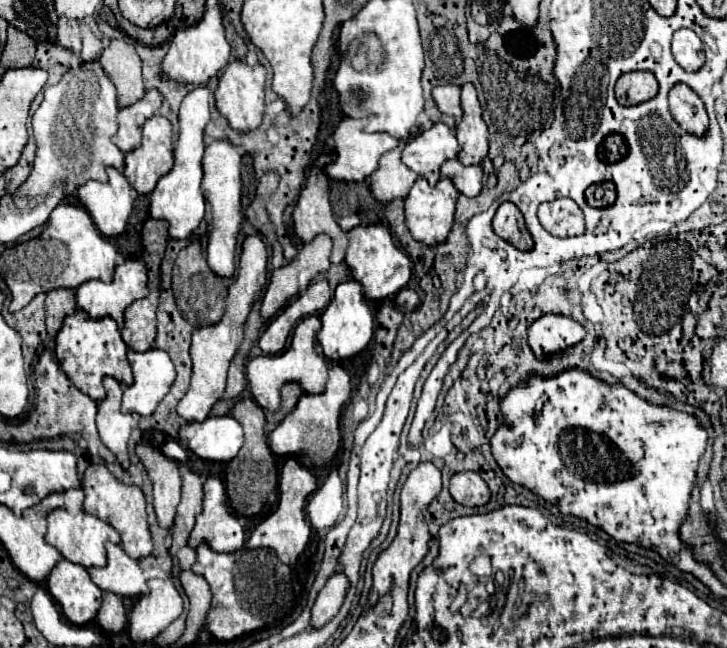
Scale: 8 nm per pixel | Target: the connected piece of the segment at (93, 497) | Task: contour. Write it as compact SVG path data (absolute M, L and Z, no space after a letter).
M104 464L88 466L82 478L84 510L104 522L110 522L122 538L122 548L130 558L142 558L152 554L152 536L146 524L146 500L138 486L126 486L118 482Z

